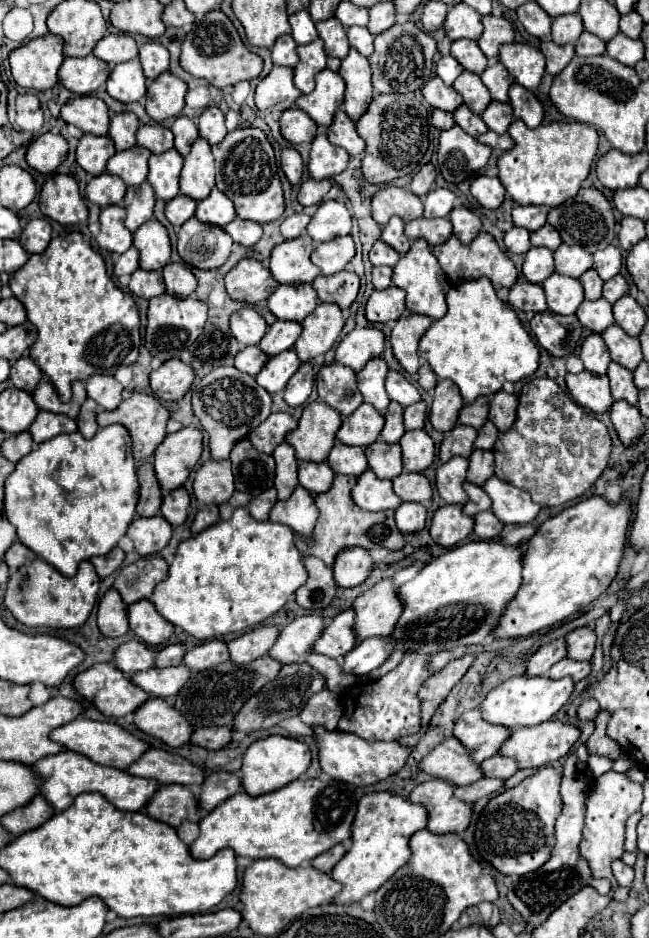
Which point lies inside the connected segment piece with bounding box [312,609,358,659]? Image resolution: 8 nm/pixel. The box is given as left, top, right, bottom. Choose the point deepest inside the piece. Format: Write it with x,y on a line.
338,638

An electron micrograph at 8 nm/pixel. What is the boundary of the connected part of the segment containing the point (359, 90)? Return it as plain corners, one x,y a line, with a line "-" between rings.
354,47
350,49
348,57
342,59
340,77
346,81
344,93
344,111
350,119
356,119
368,109
372,101
372,83
370,83
370,65
364,55
360,55

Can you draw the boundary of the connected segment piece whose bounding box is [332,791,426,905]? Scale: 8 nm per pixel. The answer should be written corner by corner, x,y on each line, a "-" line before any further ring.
394,791
366,793
358,801
356,819
352,823
352,847
334,867
332,877
342,883
342,891
336,897
338,903
358,903
364,895
380,889
402,865
410,861
410,837
426,827
426,809
420,803
410,803

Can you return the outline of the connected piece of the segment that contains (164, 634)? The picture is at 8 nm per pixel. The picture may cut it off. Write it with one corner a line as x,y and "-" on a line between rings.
138,601
128,605
128,621
130,629
148,645
162,645
170,639
174,625
160,617
150,601

